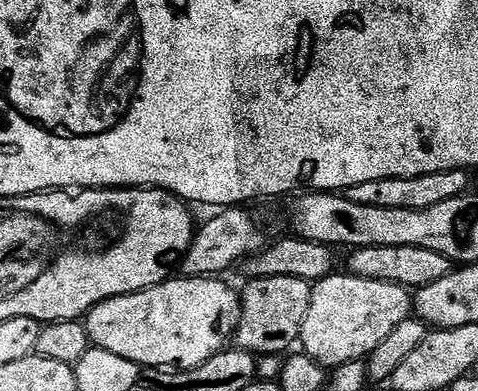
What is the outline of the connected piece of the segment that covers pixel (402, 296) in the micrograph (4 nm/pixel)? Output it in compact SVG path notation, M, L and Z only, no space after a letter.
M334 273L312 284L311 301L307 305L307 317L303 317L303 329L299 347L320 367L332 369L356 359L364 360L399 325L410 318L411 295L398 283L371 281L348 273Z

